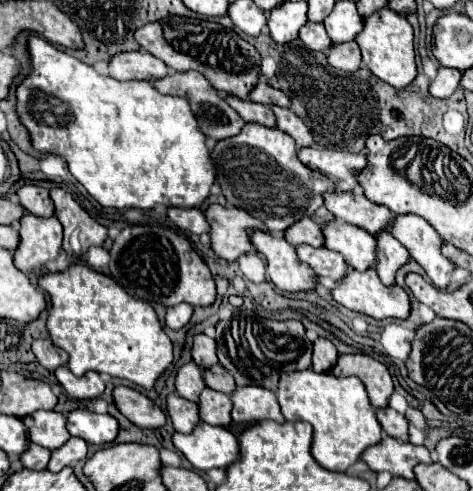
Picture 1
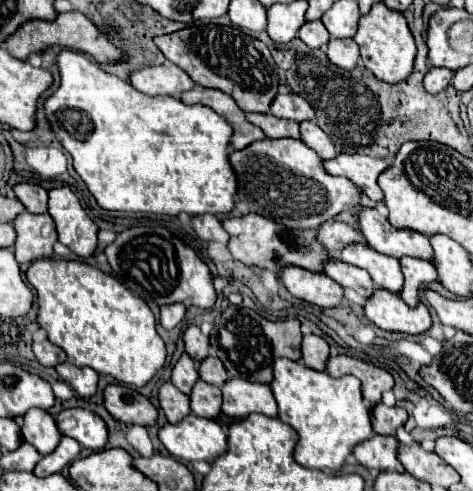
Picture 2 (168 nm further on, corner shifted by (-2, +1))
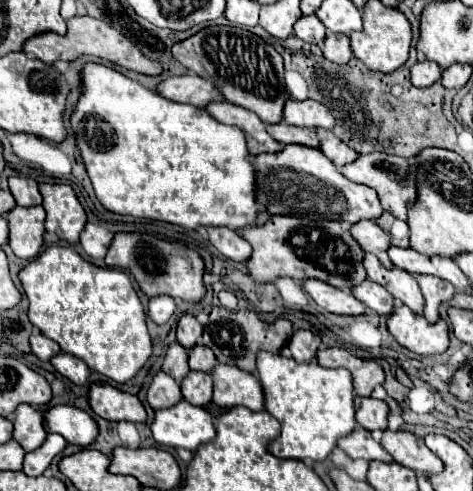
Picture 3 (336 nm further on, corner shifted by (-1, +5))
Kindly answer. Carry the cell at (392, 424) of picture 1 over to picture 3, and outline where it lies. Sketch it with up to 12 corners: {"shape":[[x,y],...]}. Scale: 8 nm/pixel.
{"shape":[[355,395],[355,419],[367,431],[385,431],[385,401]]}

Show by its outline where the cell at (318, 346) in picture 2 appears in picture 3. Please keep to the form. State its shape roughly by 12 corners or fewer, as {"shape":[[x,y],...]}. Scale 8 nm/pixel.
{"shape":[[295,331],[287,351],[299,363],[311,363],[321,339],[311,331]]}

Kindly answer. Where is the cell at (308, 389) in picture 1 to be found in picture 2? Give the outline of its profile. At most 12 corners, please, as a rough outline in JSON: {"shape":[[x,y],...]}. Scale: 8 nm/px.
{"shape":[[274,361],[294,459],[340,471],[374,435],[358,377]]}

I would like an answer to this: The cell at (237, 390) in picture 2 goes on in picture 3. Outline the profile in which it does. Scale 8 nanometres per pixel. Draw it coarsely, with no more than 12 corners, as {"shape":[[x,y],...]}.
{"shape":[[213,367],[213,403],[263,411],[255,375]]}

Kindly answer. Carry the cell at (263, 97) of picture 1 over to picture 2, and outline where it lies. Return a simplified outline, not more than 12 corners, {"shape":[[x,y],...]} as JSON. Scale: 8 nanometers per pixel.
{"shape":[[278,93],[270,113],[296,123],[314,117],[314,109],[296,93]]}

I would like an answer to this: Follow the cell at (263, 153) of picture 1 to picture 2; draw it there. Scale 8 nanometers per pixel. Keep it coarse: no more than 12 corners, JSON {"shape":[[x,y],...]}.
{"shape":[[300,139],[230,153],[236,197],[288,229],[360,203]]}

